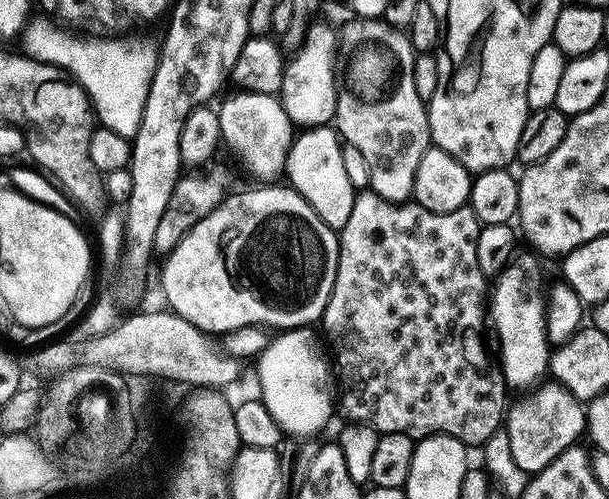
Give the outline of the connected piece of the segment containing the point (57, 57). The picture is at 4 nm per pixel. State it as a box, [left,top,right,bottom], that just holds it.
[21,16,159,139]

